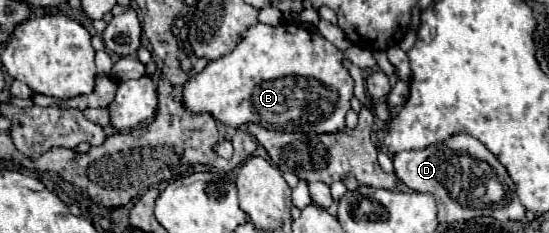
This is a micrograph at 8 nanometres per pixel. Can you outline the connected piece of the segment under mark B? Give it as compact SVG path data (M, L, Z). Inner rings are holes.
M280 23L276 27L270 25L254 25L244 33L244 39L236 45L236 49L216 61L210 61L202 73L192 77L184 87L184 105L194 113L210 113L214 119L224 125L238 127L242 123L256 123L264 129L272 131L288 131L288 133L330 133L336 129L344 129L344 117L350 109L350 97L354 89L354 81L348 71L342 67L342 59L350 59L360 69L374 67L374 57L370 51L360 47L350 47L346 51L338 51L330 41L326 41L318 31L300 27L296 23ZM284 77L314 77L318 81L288 81Z

